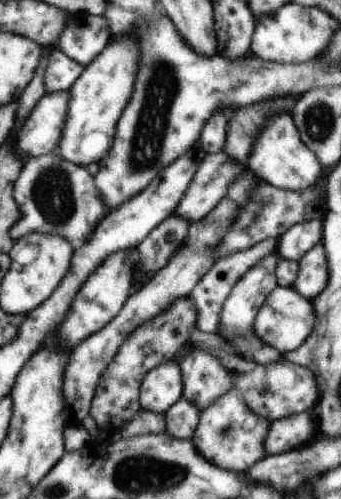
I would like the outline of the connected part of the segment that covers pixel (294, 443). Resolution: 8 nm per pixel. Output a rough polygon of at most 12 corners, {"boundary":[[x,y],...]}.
{"boundary":[[308,412],[273,421],[266,456],[283,454],[310,439]]}

